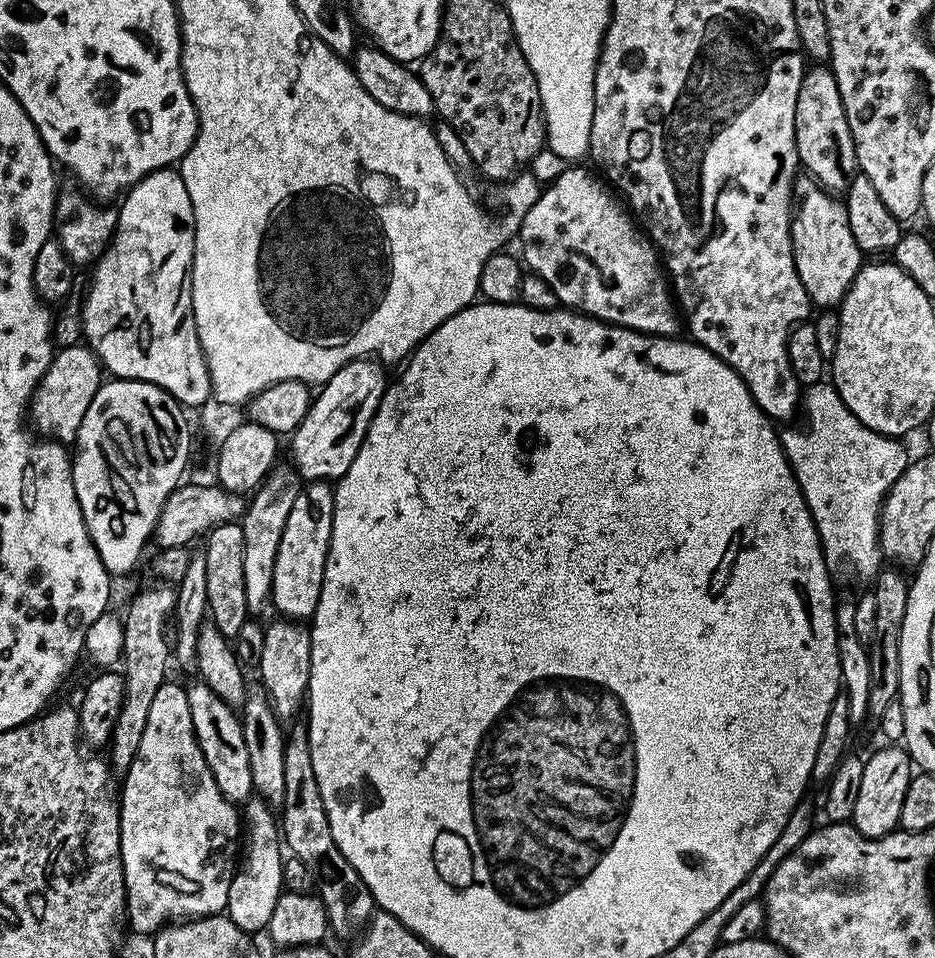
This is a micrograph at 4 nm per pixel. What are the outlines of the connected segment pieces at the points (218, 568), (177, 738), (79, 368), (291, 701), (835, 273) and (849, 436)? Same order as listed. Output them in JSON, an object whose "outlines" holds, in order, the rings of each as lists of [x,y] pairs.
{"outlines":[[[[242,523],[219,524],[207,533],[202,547],[206,554],[208,616],[223,636],[234,638],[243,624],[250,620],[244,589],[246,581],[242,578],[242,565],[246,563],[246,534],[242,534]]],[[[165,682],[154,694],[138,754],[122,780],[124,789],[119,789],[118,803],[127,927],[129,924],[138,935],[151,937],[169,922],[223,913],[228,907],[232,875],[238,867],[242,816],[237,805],[218,790],[218,782],[206,766],[194,734],[194,718],[190,718],[188,689],[183,683]]],[[[79,342],[69,348],[59,349],[53,355],[52,365],[46,370],[46,374],[42,374],[40,384],[32,395],[31,427],[41,437],[55,438],[65,446],[71,445],[78,434],[78,426],[82,426],[82,418],[86,418],[86,410],[90,410],[90,402],[94,402],[94,394],[98,394],[101,383],[102,365],[91,348]]],[[[277,619],[272,625],[268,624],[264,628],[262,654],[258,665],[261,680],[259,683],[268,693],[268,699],[272,702],[276,717],[282,722],[288,722],[293,719],[291,716],[299,708],[301,711],[308,695],[310,666],[312,665],[312,633],[303,623],[295,619]]],[[[800,174],[794,185],[794,208],[792,253],[798,278],[809,301],[815,307],[817,304],[817,309],[835,309],[862,267],[862,253],[854,242],[854,234],[850,234],[850,222],[846,218],[844,205],[833,193],[821,188],[811,176]]],[[[821,382],[810,384],[802,392],[802,416],[804,428],[788,428],[780,432],[780,445],[788,459],[788,465],[796,476],[798,486],[804,495],[806,506],[818,530],[820,545],[824,551],[826,566],[833,573],[857,576],[860,580],[871,581],[882,568],[880,551],[880,509],[885,496],[907,470],[910,455],[899,439],[883,436],[870,430],[848,409],[838,394],[835,384]]]]}

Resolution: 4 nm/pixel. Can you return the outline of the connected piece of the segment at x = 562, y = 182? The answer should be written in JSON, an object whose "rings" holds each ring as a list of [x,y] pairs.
{"rings":[[[584,166],[565,167],[568,169],[553,182],[552,188],[545,187],[541,191],[526,214],[518,233],[518,241],[524,247],[523,263],[552,287],[557,301],[569,310],[582,312],[593,320],[616,324],[619,328],[644,332],[647,336],[675,337],[679,333],[676,331],[682,328],[682,320],[670,295],[669,281],[653,249],[643,235],[636,236],[637,225],[627,211],[617,216],[611,212],[613,193],[606,187],[605,181],[599,175],[591,176],[580,167]]]}

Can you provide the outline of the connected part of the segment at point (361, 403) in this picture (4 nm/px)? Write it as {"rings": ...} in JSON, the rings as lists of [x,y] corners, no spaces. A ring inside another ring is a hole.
{"rings":[[[375,358],[351,360],[338,370],[338,374],[334,374],[334,378],[327,380],[315,393],[309,406],[309,412],[290,436],[290,440],[292,440],[290,460],[295,471],[305,481],[336,482],[346,474],[346,470],[350,470],[350,462],[354,462],[354,458],[366,438],[370,422],[378,410],[380,400],[384,397],[384,390],[390,383],[389,377],[384,377],[384,368],[385,365]]]}

